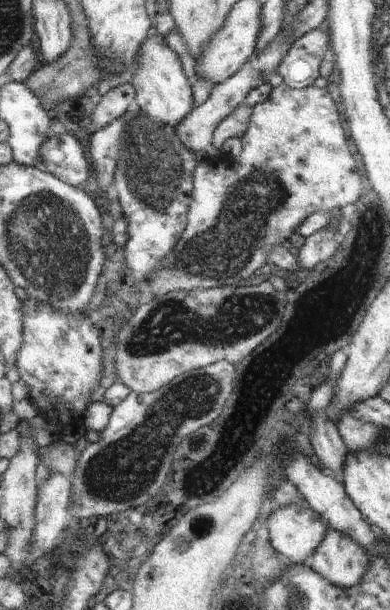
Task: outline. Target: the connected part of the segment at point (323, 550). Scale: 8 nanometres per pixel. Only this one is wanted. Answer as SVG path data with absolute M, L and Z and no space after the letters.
M329 526L322 542L317 544L314 552L303 562L304 566L313 568L339 587L351 587L360 583L368 572L368 563L367 552L362 546L342 534L342 531Z

